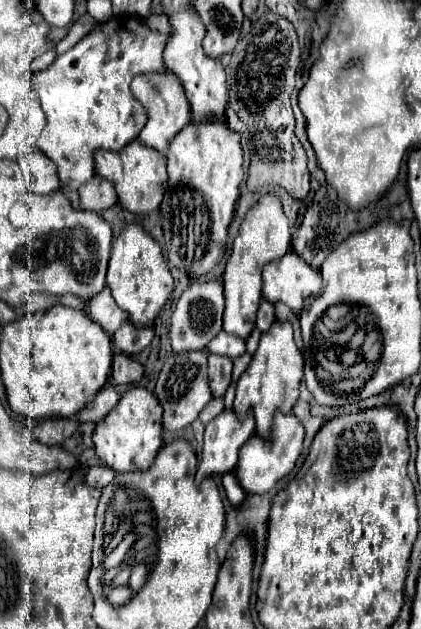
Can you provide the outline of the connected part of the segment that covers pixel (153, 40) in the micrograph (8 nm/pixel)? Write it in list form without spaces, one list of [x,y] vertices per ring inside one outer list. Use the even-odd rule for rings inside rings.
[[[113,17],[101,25],[101,31],[81,39],[65,55],[57,55],[49,69],[33,75],[35,93],[47,117],[37,149],[57,165],[61,187],[79,189],[95,175],[95,149],[118,151],[139,135],[145,125],[145,109],[133,99],[129,83],[139,73],[165,69],[163,47],[167,37],[153,33],[139,19]]]

